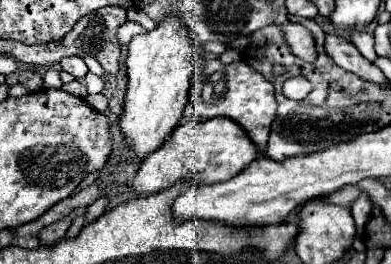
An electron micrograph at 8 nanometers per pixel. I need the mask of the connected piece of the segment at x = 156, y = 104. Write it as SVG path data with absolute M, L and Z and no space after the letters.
M167 17L155 31L137 35L127 49L127 89L123 99L123 113L117 125L125 143L131 147L131 157L143 161L149 153L165 143L165 137L177 127L189 99L189 81L195 71L197 57L203 51L193 43L187 27L177 17Z

